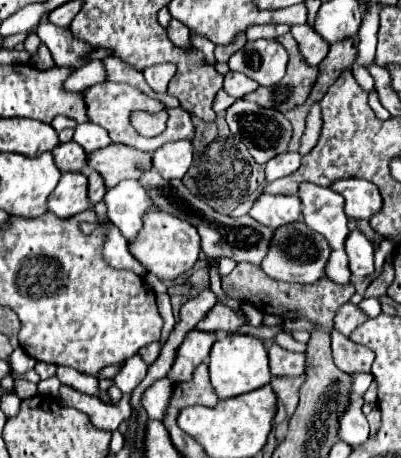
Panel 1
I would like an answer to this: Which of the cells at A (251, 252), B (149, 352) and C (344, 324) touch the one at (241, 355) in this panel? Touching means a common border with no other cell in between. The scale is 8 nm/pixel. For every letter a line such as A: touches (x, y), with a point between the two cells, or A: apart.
A: apart
B: apart
C: apart

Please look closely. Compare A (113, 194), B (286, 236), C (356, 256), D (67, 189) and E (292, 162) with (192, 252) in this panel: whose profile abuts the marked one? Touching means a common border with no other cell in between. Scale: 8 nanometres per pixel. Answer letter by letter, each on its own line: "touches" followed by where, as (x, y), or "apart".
A: touches (141, 224)
B: apart
C: apart
D: apart
E: apart

